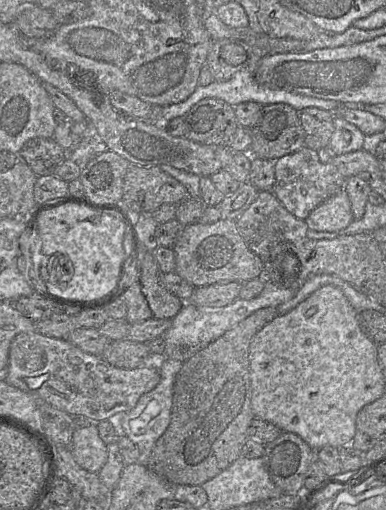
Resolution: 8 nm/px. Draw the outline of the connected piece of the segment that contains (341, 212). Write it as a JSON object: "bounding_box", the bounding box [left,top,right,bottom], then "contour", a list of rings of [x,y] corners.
{"bounding_box":[304,189,354,231],"contour":[[[344,189],[330,196],[304,220],[307,227],[314,231],[337,231],[354,221],[351,204]]]}

